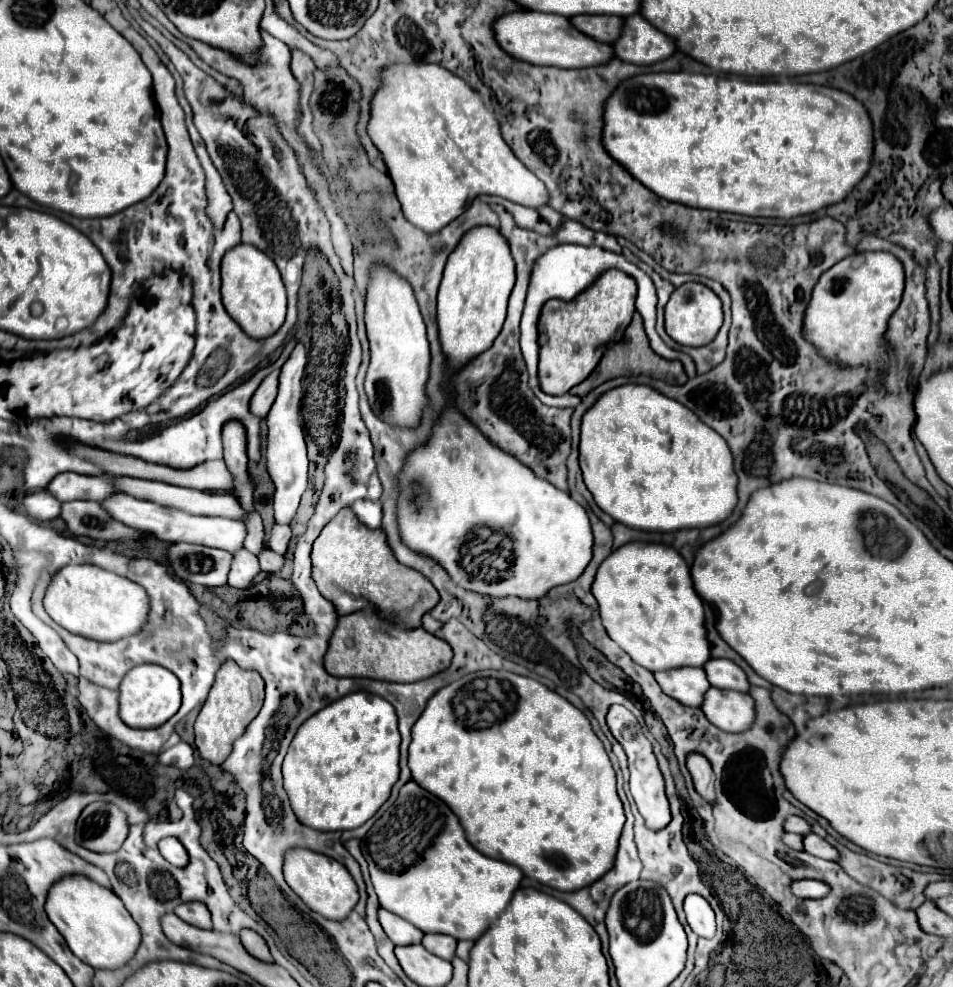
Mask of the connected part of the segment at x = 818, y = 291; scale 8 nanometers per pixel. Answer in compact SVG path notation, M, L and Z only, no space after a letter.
M886 251L852 253L850 257L830 267L814 287L810 307L806 309L804 335L828 359L836 359L844 365L870 365L886 369L886 387L890 387L890 391L902 391L904 371L892 369L888 365L886 349L878 347L890 315L900 305L902 291L904 265L898 257Z

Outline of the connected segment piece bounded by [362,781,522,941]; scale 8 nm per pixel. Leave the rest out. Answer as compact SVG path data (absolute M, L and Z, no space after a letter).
M408 781L398 799L384 811L362 839L362 853L370 867L370 877L380 905L394 915L410 921L424 933L444 933L458 941L476 941L510 903L520 885L522 871L506 861L490 859L476 851L464 835L464 829L452 809L422 789L416 781Z

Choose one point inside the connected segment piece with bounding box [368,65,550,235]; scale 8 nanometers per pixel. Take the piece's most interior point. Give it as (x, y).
(441, 154)

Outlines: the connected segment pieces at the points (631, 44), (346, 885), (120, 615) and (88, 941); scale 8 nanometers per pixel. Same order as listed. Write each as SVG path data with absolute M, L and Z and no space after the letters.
M640 13L630 15L624 21L622 39L614 43L616 57L634 65L652 65L672 57L678 49L674 39L658 31Z
M290 849L286 853L286 863L284 863L284 877L286 883L292 887L292 891L316 913L320 913L326 919L332 921L342 921L350 915L350 911L358 903L358 887L348 873L348 869L320 853L312 853L306 849Z
M66 565L52 577L44 597L44 609L66 631L110 643L142 631L150 613L150 595L142 585L102 567Z
M74 875L60 879L48 893L46 913L66 939L70 951L94 969L120 969L134 957L134 951L138 951L140 927L134 923L124 903L114 895L114 891L104 889L86 877Z

